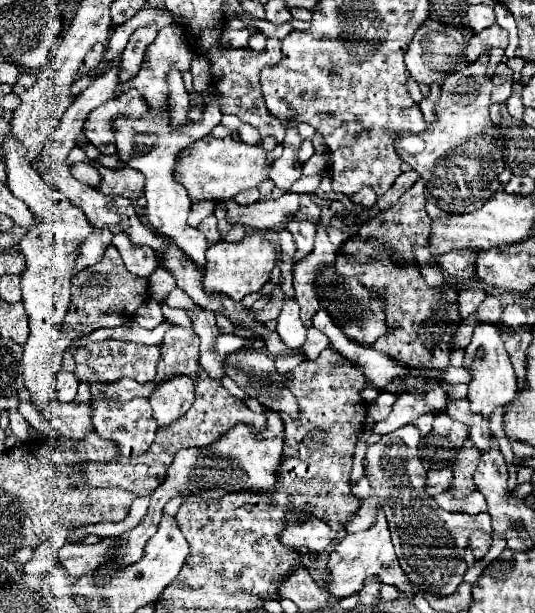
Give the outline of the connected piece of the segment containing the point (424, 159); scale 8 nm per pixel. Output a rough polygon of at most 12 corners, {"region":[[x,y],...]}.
{"region":[[489,54],[449,74],[397,154],[449,214],[501,188]]}

